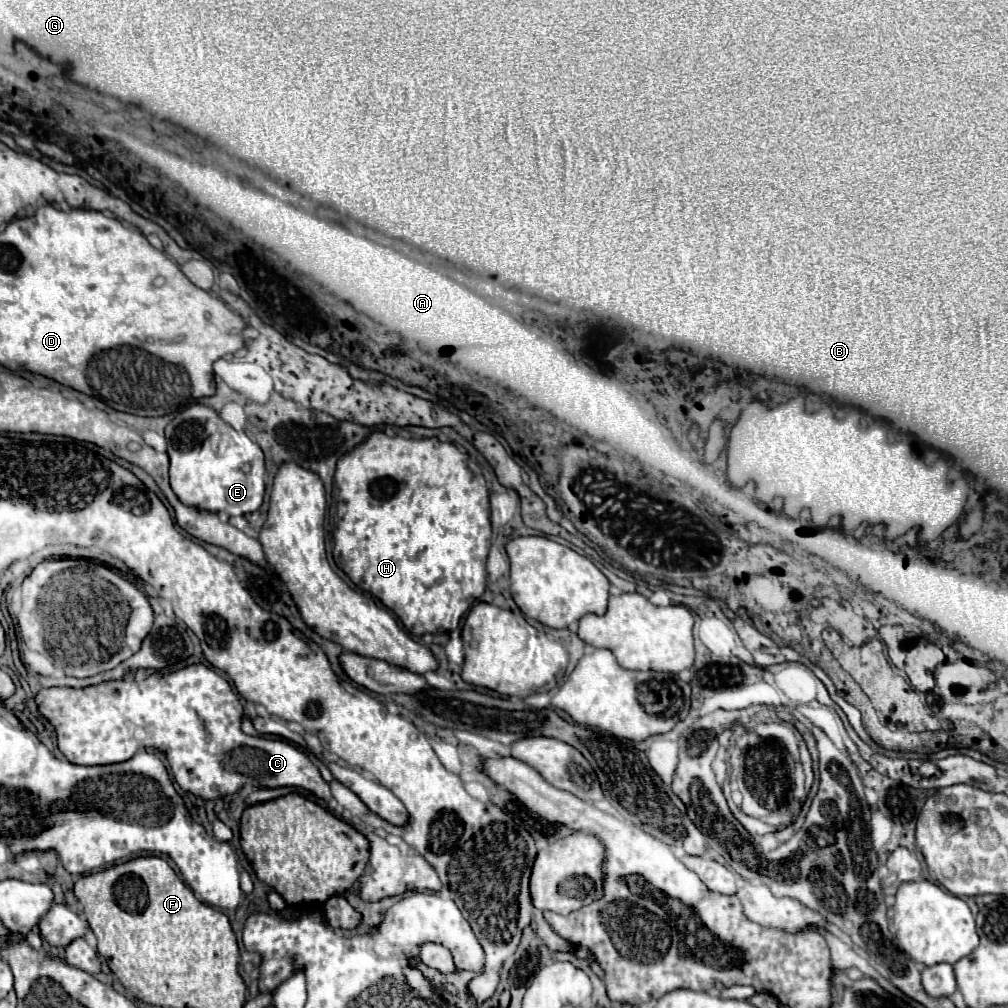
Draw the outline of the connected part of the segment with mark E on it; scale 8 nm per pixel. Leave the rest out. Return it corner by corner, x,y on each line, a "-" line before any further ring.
190,405
182,413
178,413
166,425
166,439
168,439
168,457
170,457
170,485
178,499
184,505
200,507
206,511
224,511
226,515
248,515
258,511
264,499
266,489
266,467
264,467
264,453
262,449
248,439
246,433
238,433
222,417
206,405

